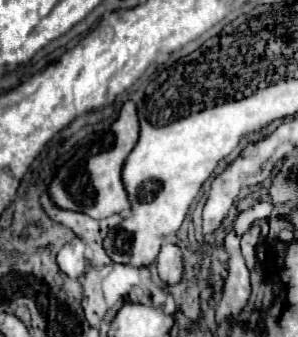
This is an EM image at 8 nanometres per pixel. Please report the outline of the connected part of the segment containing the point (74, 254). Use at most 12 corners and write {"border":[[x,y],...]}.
{"border":[[77,236],[57,254],[69,278],[79,278],[87,264],[85,242]]}

